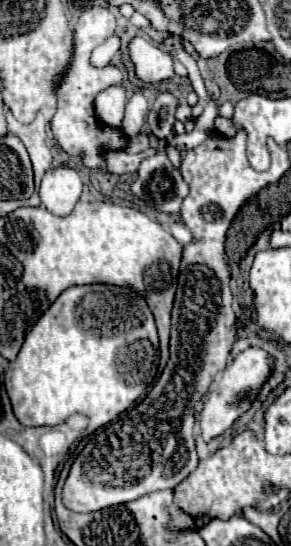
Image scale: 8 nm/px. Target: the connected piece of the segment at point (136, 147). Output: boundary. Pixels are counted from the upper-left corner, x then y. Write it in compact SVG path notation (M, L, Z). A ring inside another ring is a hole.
M136 134L134 138L128 140L128 144L124 146L124 152L136 154L136 152L142 152L146 148L148 148L148 134Z

